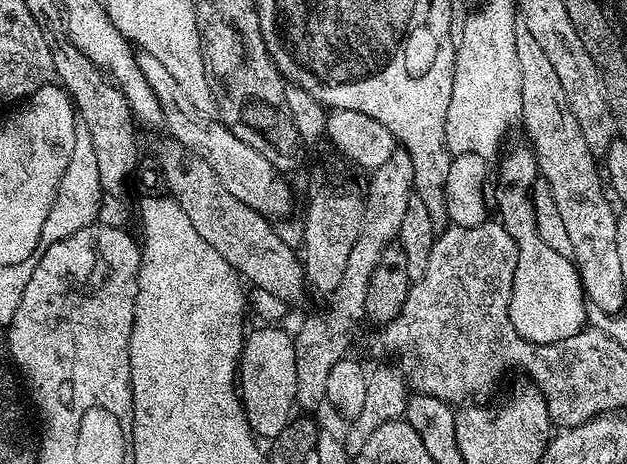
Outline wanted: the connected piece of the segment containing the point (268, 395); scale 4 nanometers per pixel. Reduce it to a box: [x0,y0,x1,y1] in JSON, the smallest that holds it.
[238,323,298,439]

